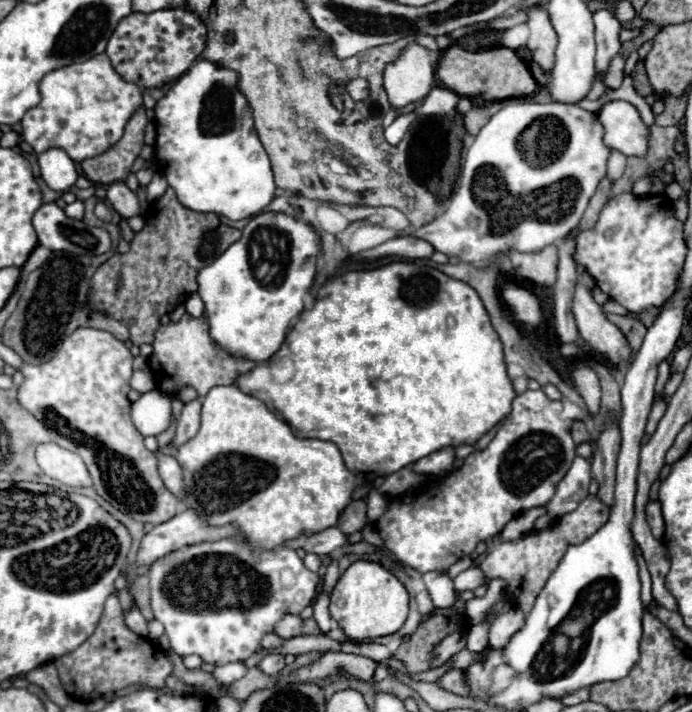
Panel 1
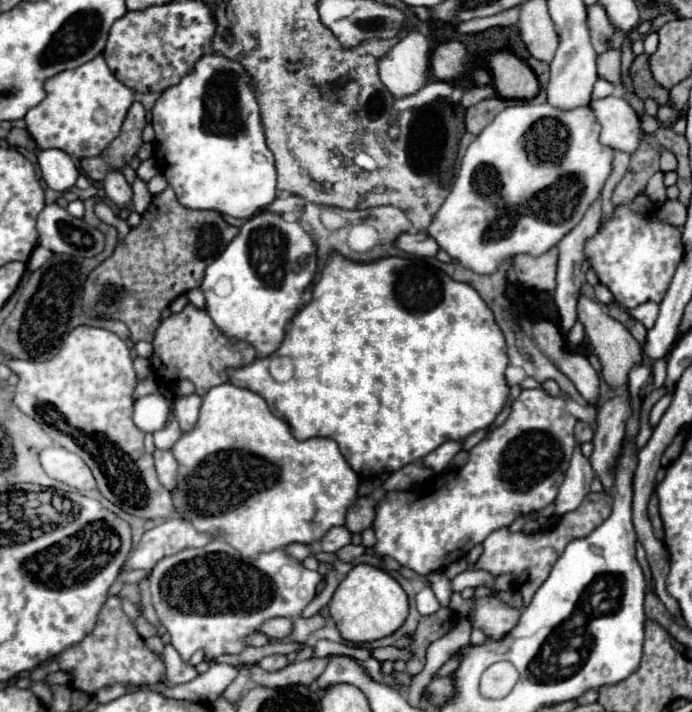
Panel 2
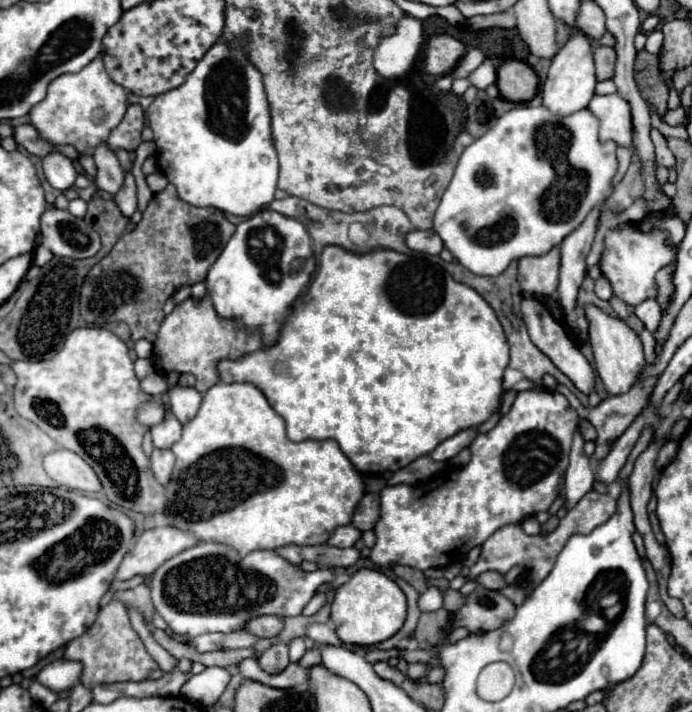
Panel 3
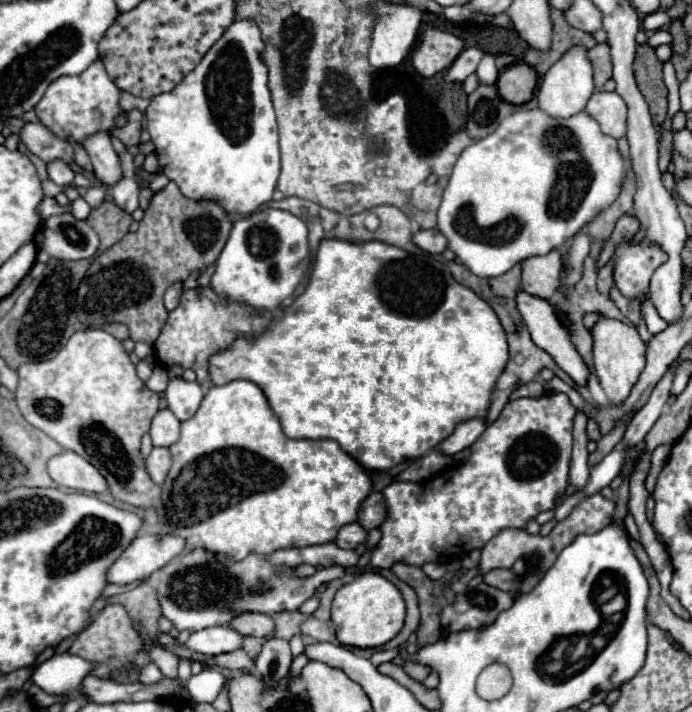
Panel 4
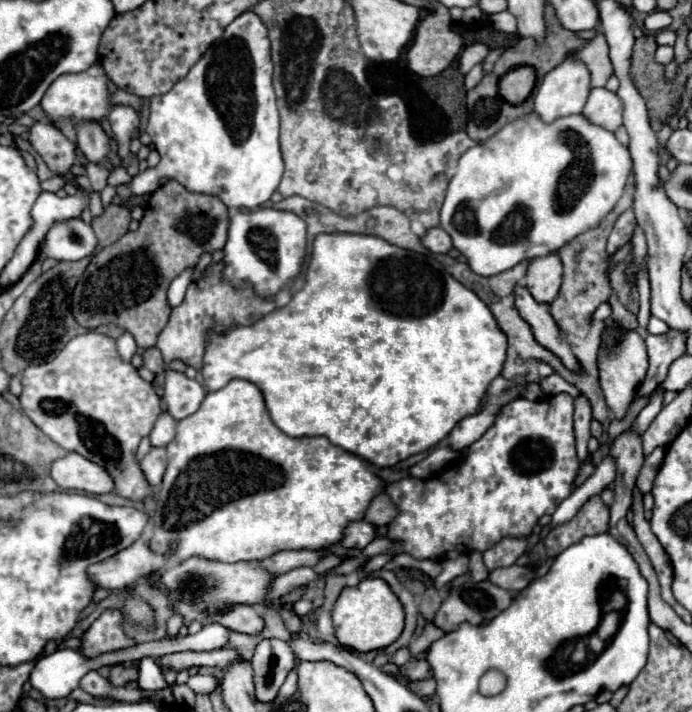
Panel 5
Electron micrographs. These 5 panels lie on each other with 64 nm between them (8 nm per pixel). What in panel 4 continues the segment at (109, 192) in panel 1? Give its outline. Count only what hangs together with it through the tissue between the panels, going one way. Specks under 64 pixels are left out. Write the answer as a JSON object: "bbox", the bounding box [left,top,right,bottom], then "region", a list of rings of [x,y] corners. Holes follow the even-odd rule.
{"bbox":[84,132,122,186],"region":[[[100,132],[84,140],[84,148],[94,164],[94,176],[102,182],[102,186],[116,186],[122,180],[122,166],[118,154],[112,148],[110,134]]]}

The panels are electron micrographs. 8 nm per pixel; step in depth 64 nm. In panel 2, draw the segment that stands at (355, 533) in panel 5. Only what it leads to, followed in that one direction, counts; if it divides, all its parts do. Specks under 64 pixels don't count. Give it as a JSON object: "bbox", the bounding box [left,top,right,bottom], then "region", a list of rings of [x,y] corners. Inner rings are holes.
{"bbox":[318,526,350,552],"region":[[[336,526],[336,528],[330,528],[322,536],[322,540],[318,542],[318,550],[322,550],[322,552],[338,552],[346,544],[350,544],[350,532],[344,526]]]}

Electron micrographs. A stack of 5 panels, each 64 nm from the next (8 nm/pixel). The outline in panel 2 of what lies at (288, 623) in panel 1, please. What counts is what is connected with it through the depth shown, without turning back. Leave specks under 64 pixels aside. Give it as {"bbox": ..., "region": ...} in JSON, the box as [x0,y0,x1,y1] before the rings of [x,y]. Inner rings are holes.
{"bbox":[260,618,296,638],"region":[[[276,618],[276,620],[268,620],[268,624],[264,624],[264,628],[260,632],[268,634],[270,638],[286,638],[292,628],[294,628],[294,620],[296,618]]]}

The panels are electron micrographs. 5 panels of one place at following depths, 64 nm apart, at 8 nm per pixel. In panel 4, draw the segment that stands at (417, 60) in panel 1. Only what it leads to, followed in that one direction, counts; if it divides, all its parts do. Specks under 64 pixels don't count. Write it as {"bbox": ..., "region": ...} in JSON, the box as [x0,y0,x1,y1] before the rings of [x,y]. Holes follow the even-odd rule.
{"bbox":[370,4,422,70],"region":[[[376,4],[378,22],[372,34],[370,64],[378,70],[388,66],[400,66],[414,50],[422,14],[414,6],[396,6],[396,4]]]}

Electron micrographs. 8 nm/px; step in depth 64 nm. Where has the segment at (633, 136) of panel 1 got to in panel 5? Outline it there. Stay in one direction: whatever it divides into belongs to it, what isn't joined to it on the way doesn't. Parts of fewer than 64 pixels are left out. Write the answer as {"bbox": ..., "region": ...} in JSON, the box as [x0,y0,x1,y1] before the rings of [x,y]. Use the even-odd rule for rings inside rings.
{"bbox":[582,88,624,132],"region":[[[592,88],[582,114],[590,122],[610,132],[616,132],[622,126],[622,110],[624,110],[624,104],[614,92],[606,88]]]}

